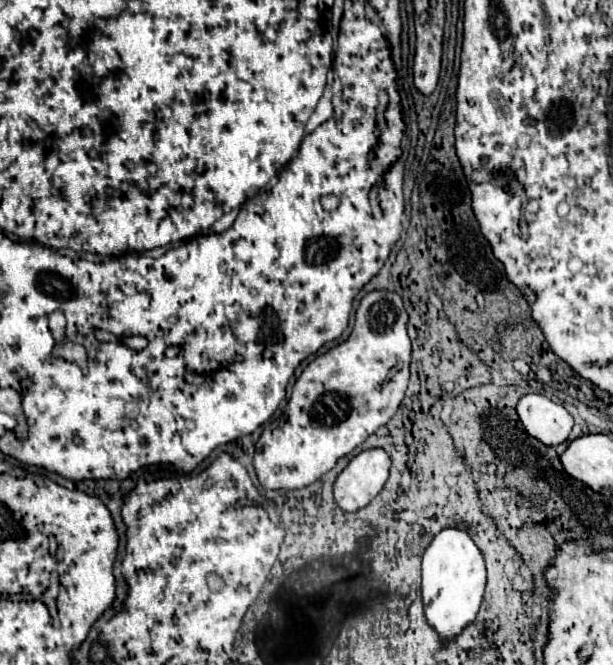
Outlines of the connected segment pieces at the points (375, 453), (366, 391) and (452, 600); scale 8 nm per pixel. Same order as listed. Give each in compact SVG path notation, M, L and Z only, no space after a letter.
M368 449L352 457L334 481L334 501L344 511L366 507L384 487L390 471L390 457L384 449Z
M372 291L362 297L356 309L356 319L350 337L332 347L326 355L318 355L306 365L302 375L296 379L292 397L286 405L286 423L280 429L264 431L264 439L256 443L252 465L264 489L290 491L314 483L326 471L330 471L340 457L352 453L378 427L386 425L392 419L404 399L410 377L412 345L406 333L406 323L408 315L398 293Z
M454 527L440 531L422 555L422 601L426 621L440 635L442 643L456 639L476 619L484 585L484 557L468 533Z

